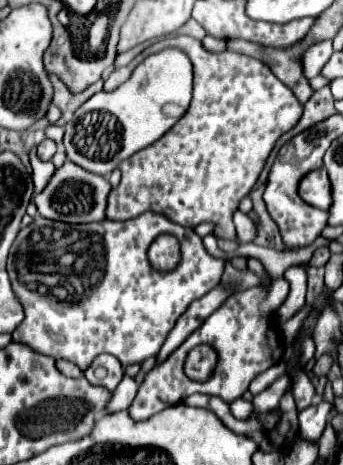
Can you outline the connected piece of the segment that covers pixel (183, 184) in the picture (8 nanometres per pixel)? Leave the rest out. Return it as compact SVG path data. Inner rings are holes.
M190 36L164 38L152 46L152 52L156 54L158 50L172 46L184 48L192 60L194 78L190 105L186 114L180 118L180 122L168 134L164 134L164 138L136 152L120 164L122 180L116 188L112 188L108 196L106 214L110 220L130 220L152 210L164 214L174 224L192 229L200 222L214 222L218 226L218 236L234 240L236 228L232 224L232 214L234 210L238 210L238 202L244 196L248 196L252 186L256 184L276 140L300 120L302 104L292 94L292 90L278 82L270 68L262 64L258 58L230 50L212 54L202 48L200 40Z

